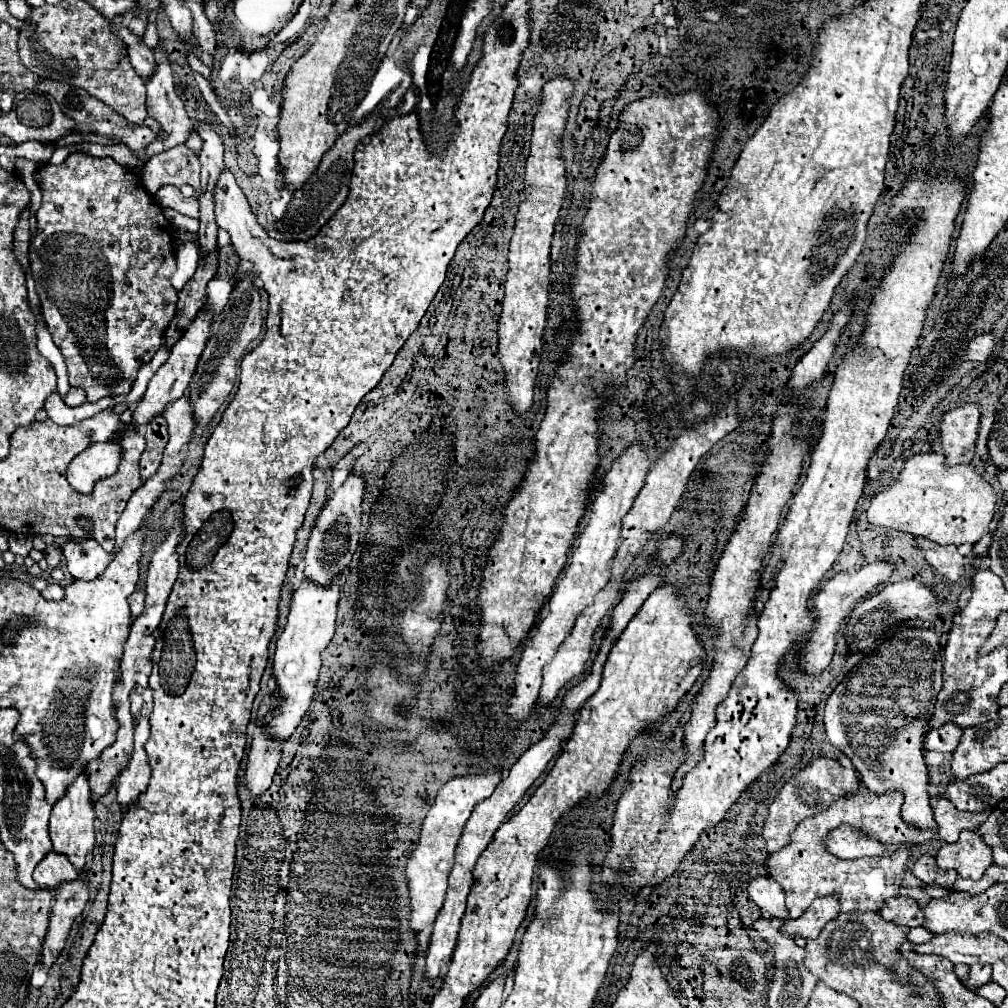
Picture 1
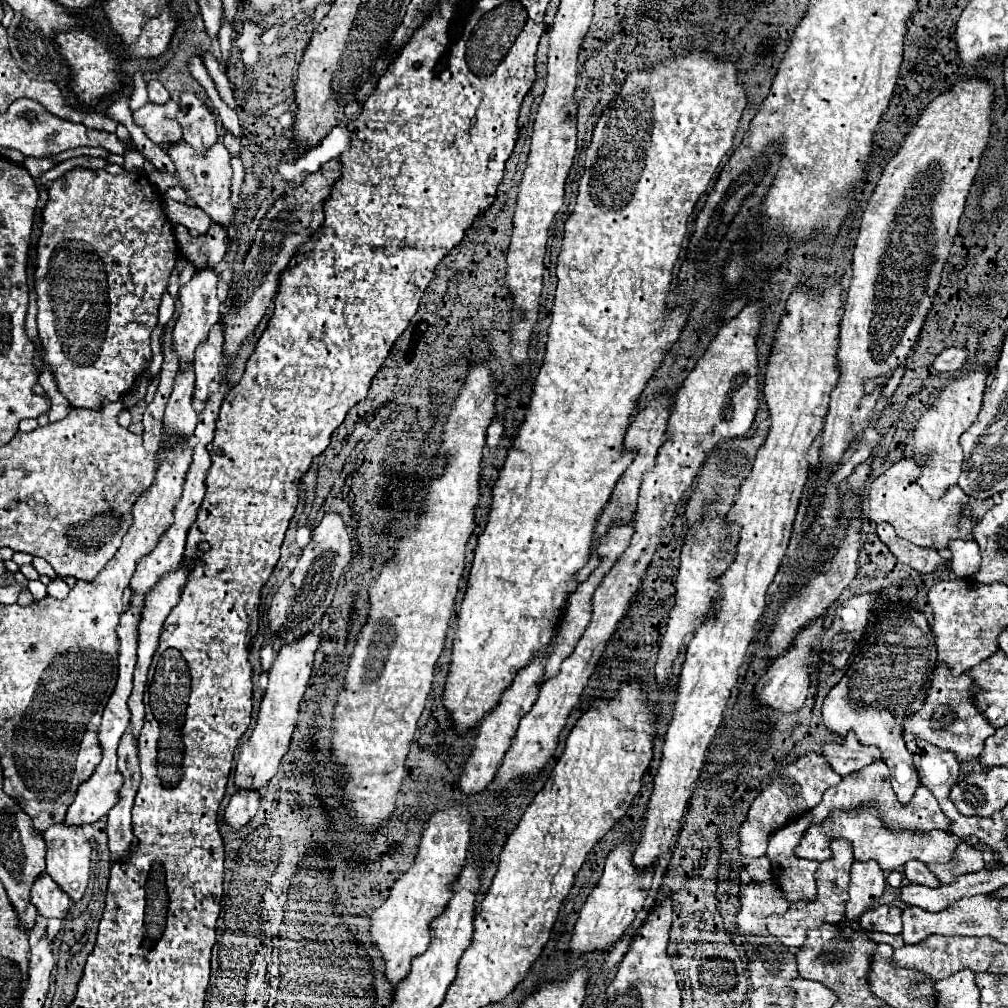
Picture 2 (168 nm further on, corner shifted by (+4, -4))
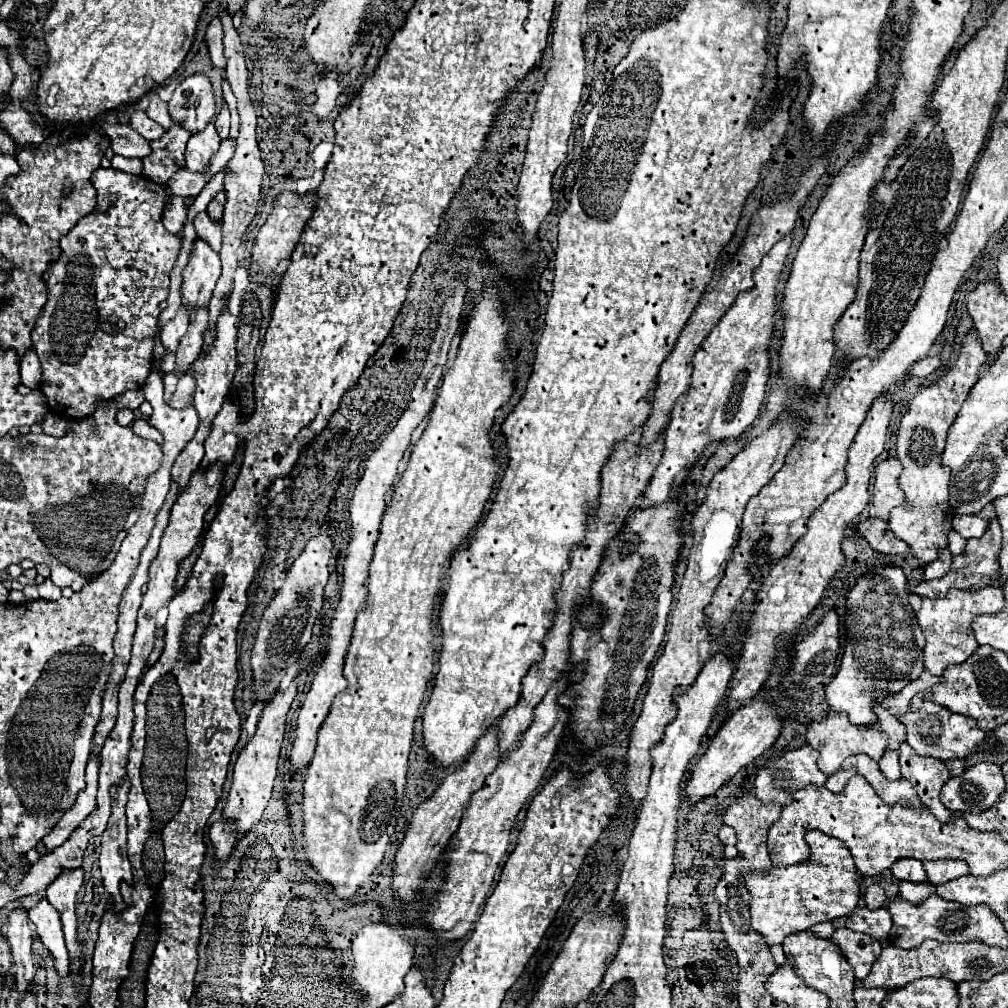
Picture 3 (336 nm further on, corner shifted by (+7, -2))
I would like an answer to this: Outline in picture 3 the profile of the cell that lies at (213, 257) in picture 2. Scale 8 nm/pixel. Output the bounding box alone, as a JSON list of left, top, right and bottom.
[208,191,226,221]

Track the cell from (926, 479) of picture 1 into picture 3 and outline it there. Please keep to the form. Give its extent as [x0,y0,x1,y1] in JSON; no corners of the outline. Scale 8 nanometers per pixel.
[870,459,904,521]

